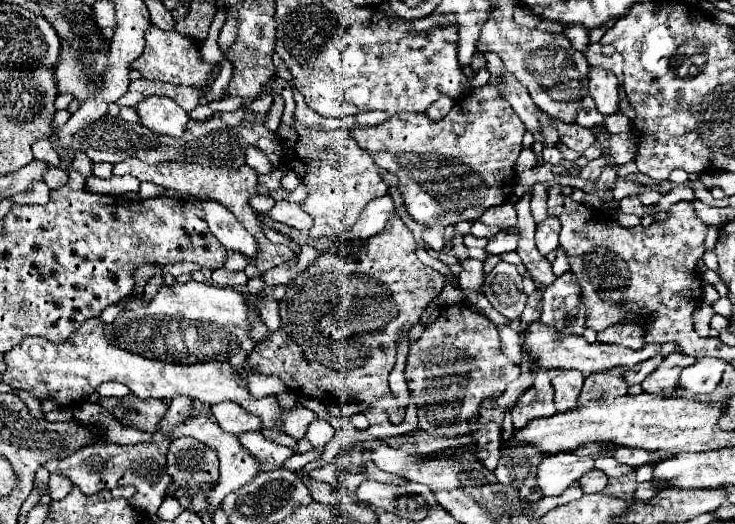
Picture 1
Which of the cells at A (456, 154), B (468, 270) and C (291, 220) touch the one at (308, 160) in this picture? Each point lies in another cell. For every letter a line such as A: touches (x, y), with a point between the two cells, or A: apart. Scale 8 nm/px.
A: touches (366, 151)
B: apart
C: touches (307, 214)

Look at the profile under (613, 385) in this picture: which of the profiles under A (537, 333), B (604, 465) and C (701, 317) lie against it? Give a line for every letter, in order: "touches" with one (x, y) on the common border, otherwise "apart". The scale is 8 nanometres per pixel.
A: touches (608, 370)
B: apart
C: apart

